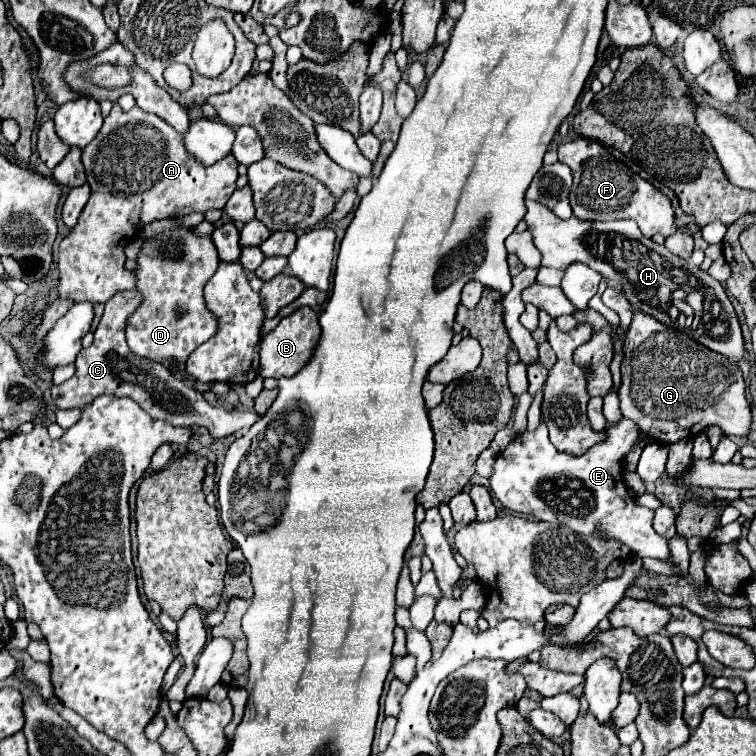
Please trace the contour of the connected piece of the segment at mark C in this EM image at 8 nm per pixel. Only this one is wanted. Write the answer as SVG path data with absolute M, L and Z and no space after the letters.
M137 290L117 292L113 298L105 302L105 312L95 330L95 340L89 348L83 348L75 360L77 372L63 384L51 388L51 396L57 408L85 408L97 396L127 396L133 398L151 418L165 420L173 426L201 426L207 428L213 438L223 438L235 434L237 430L249 428L259 418L257 412L237 412L223 410L207 404L201 392L189 388L183 380L171 376L159 362L147 360L143 356L135 356L125 340L125 324L127 318L139 308L143 302L143 294Z

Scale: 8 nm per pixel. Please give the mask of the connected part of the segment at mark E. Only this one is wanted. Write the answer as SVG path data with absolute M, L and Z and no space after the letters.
M621 418L617 424L607 426L603 442L589 448L583 456L571 458L569 454L555 450L549 442L547 426L541 420L533 432L525 430L517 434L497 456L489 486L495 498L517 514L565 524L583 536L601 532L601 536L625 544L635 556L665 560L669 558L669 546L651 526L653 512L635 504L623 480L623 458L633 446L647 446L647 442L649 438L633 420Z

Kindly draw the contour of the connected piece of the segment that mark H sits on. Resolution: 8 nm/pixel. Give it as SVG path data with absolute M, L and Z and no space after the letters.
M525 200L525 204L527 204L527 214L523 220L527 222L527 230L533 236L535 248L543 254L543 266L553 266L553 268L563 270L569 262L583 262L589 268L597 270L603 278L619 282L623 286L627 300L637 312L653 316L661 324L667 324L679 332L685 332L693 340L703 342L707 348L735 362L741 360L743 336L741 336L739 320L731 306L731 300L725 288L717 280L713 280L707 272L703 272L699 266L695 266L691 260L681 260L679 256L671 254L665 246L659 246L651 238L645 238L633 220L613 220L613 222L583 222L577 218L561 220L547 206L539 202Z

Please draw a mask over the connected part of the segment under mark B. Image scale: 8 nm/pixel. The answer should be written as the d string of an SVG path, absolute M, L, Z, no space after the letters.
M299 308L289 318L283 318L271 332L261 340L261 376L263 378L283 378L295 376L313 356L315 346L321 338L321 326L317 314L311 308Z

